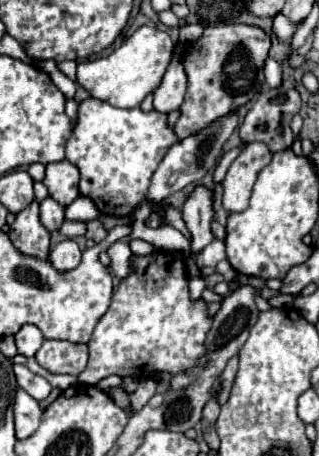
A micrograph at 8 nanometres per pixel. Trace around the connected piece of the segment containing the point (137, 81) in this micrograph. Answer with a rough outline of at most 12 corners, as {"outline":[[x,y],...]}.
{"outline":[[139,27],[109,57],[83,61],[91,97],[139,107],[173,55],[157,27]]}

